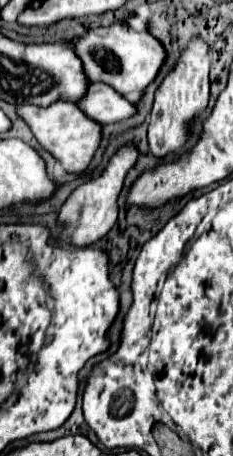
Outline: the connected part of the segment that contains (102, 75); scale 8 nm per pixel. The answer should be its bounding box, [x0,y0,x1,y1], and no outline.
[73,25,167,97]

